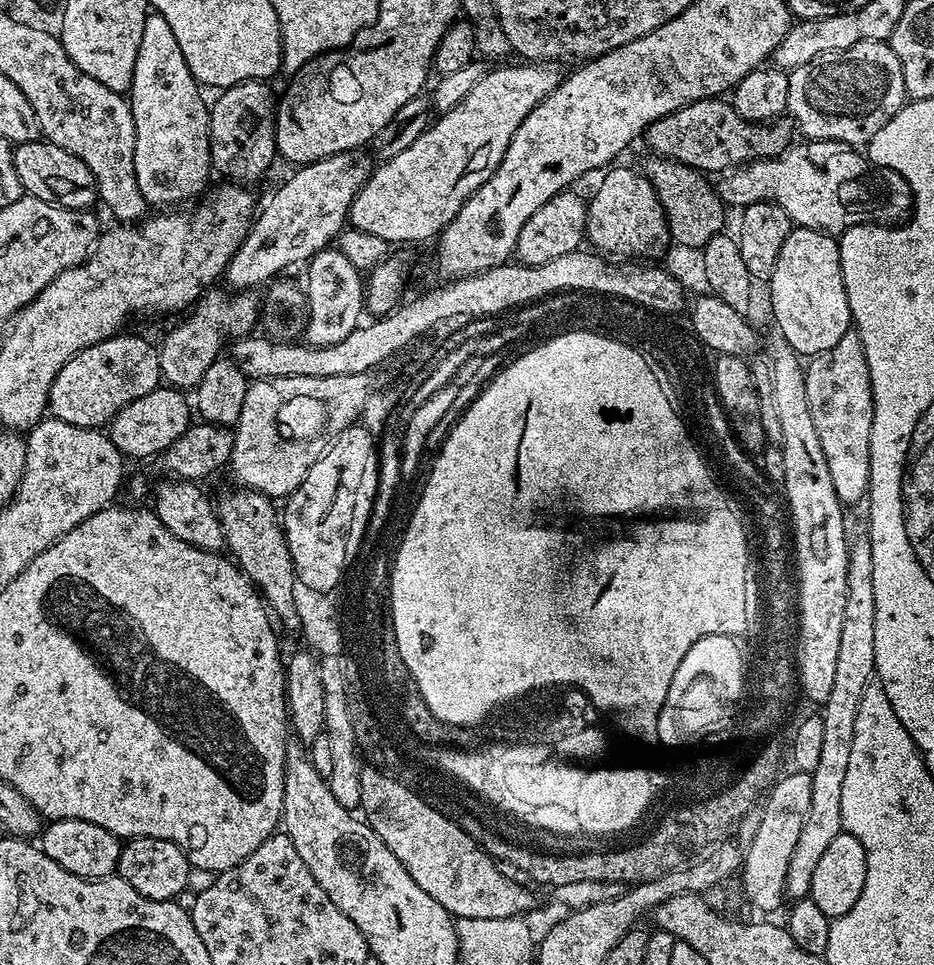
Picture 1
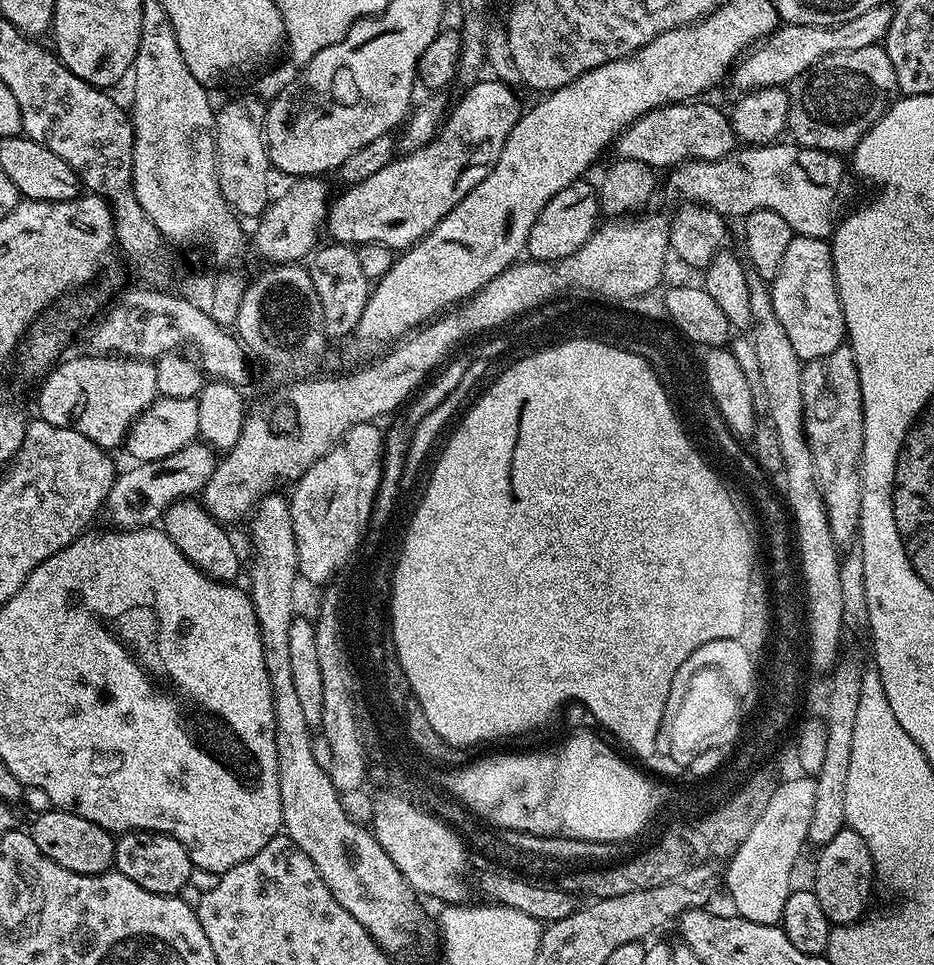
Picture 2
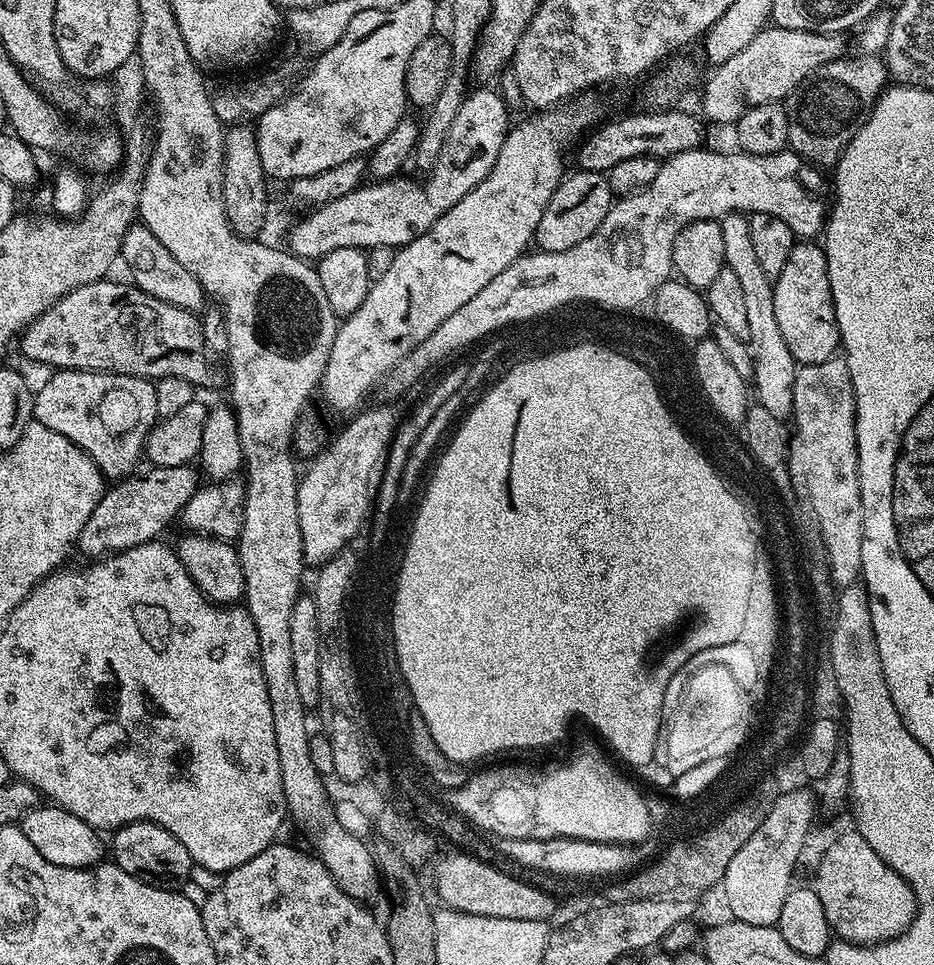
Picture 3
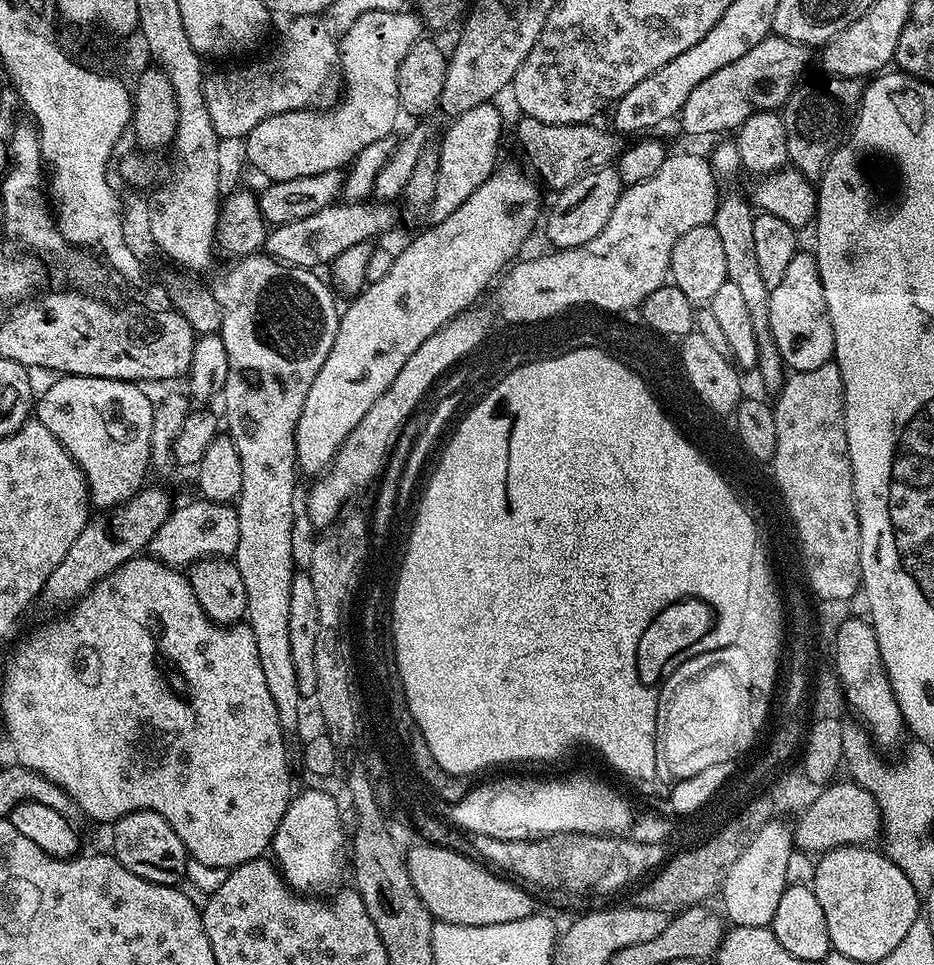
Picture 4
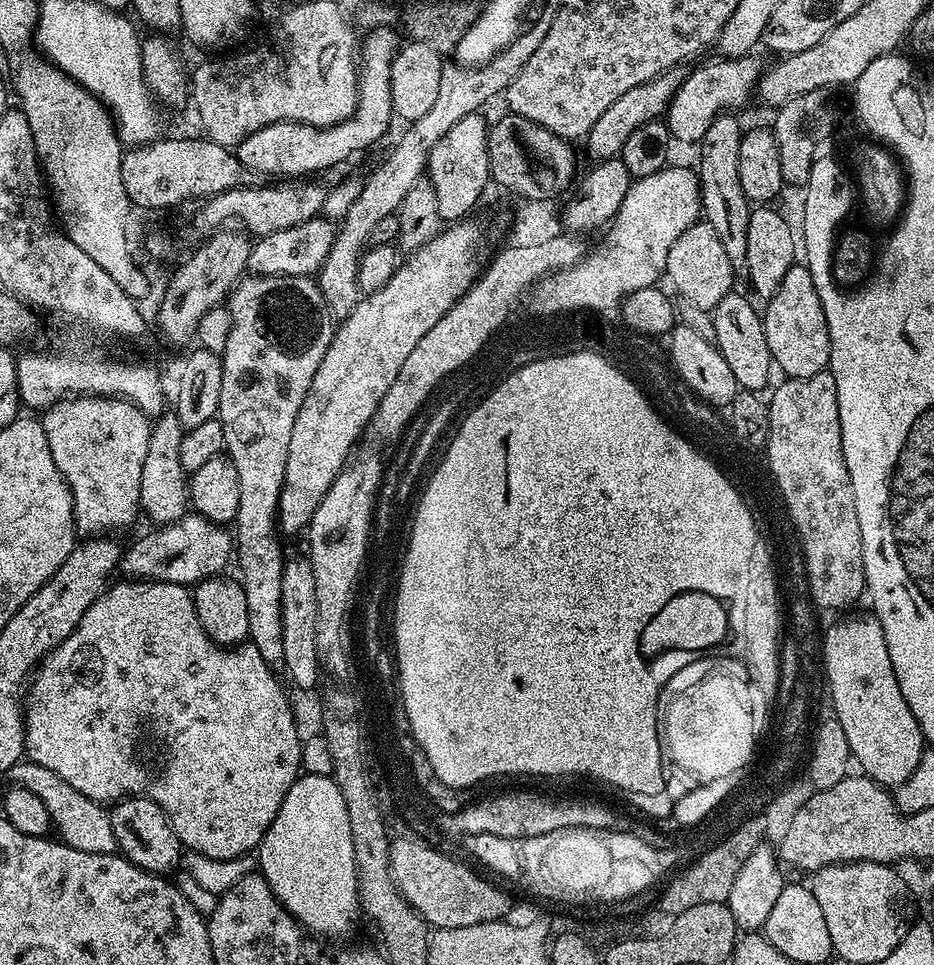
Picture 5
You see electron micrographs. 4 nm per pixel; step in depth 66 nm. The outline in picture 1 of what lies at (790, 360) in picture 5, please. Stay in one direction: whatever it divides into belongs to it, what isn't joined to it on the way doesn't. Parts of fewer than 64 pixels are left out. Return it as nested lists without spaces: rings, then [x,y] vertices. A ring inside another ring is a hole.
[[[793,227],[786,242],[782,242],[782,251],[778,254],[778,262],[774,262],[774,274],[767,288],[772,295],[775,327],[802,358],[830,350],[830,346],[835,346],[838,338],[853,327],[842,278],[840,241],[835,235]]]

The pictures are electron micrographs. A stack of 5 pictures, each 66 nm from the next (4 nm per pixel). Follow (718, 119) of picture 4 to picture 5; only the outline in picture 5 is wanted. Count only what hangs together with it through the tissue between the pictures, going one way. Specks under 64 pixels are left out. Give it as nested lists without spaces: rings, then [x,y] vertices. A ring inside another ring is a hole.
[[[756,54],[737,56],[735,58],[719,58],[704,64],[701,68],[689,71],[676,97],[668,104],[666,123],[673,141],[681,140],[684,144],[695,145],[710,130],[710,122],[721,114],[731,113],[732,108],[740,108],[757,91],[762,67]]]

